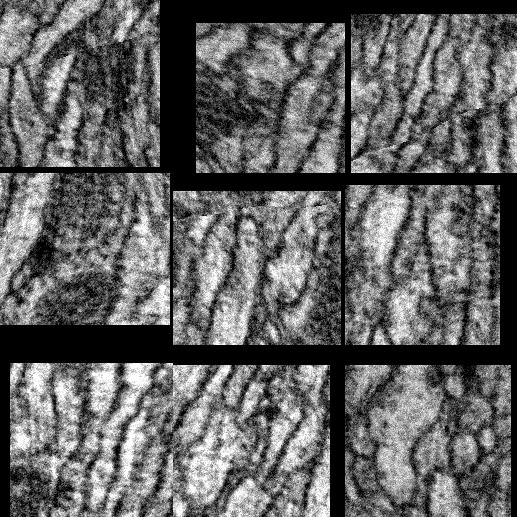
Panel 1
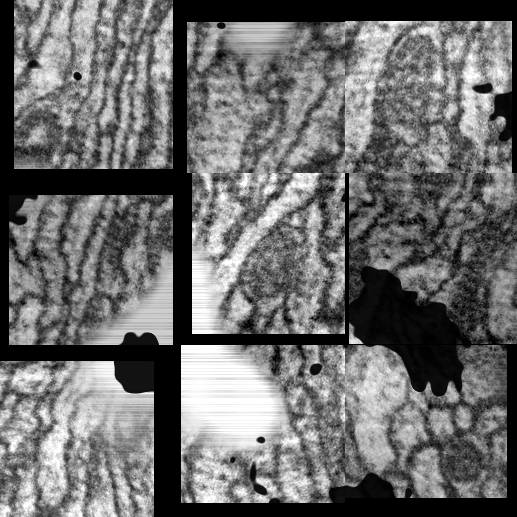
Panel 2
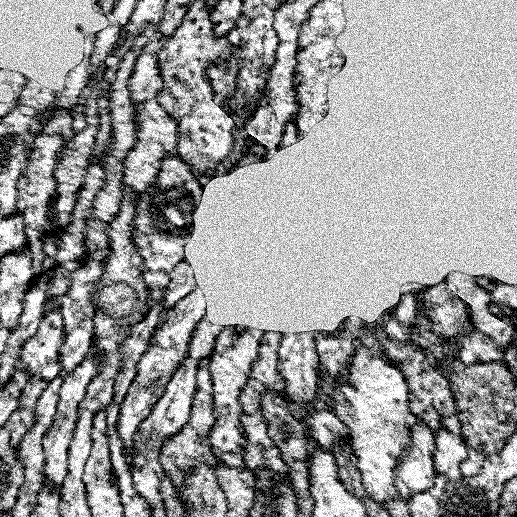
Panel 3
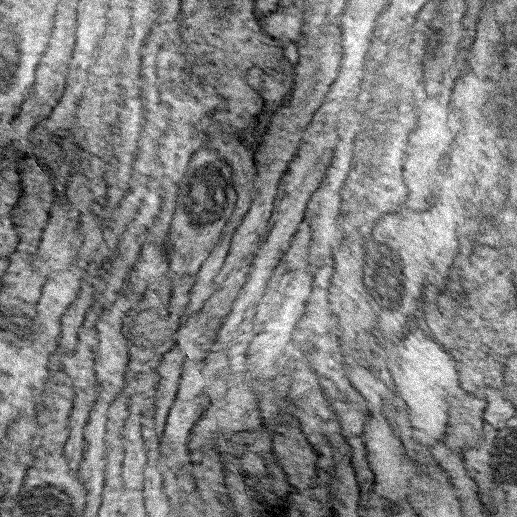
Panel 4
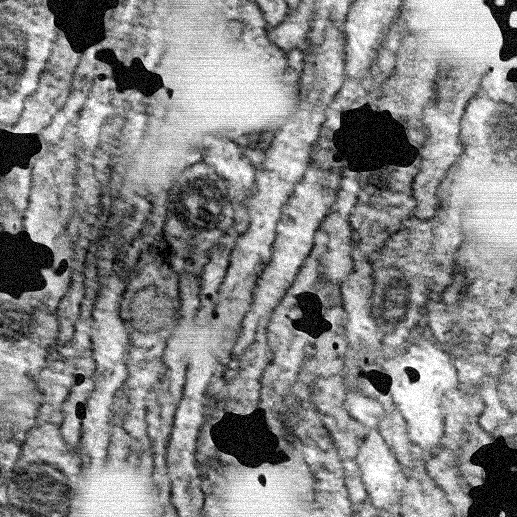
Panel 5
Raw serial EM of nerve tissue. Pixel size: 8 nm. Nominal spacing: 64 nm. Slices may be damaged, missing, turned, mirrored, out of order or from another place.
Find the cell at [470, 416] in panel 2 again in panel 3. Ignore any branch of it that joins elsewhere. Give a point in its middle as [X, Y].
[474, 461]

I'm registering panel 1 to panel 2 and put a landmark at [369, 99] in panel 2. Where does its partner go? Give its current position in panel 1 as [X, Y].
[44, 201]

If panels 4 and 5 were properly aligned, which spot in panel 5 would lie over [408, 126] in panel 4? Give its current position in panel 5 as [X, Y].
[418, 141]

